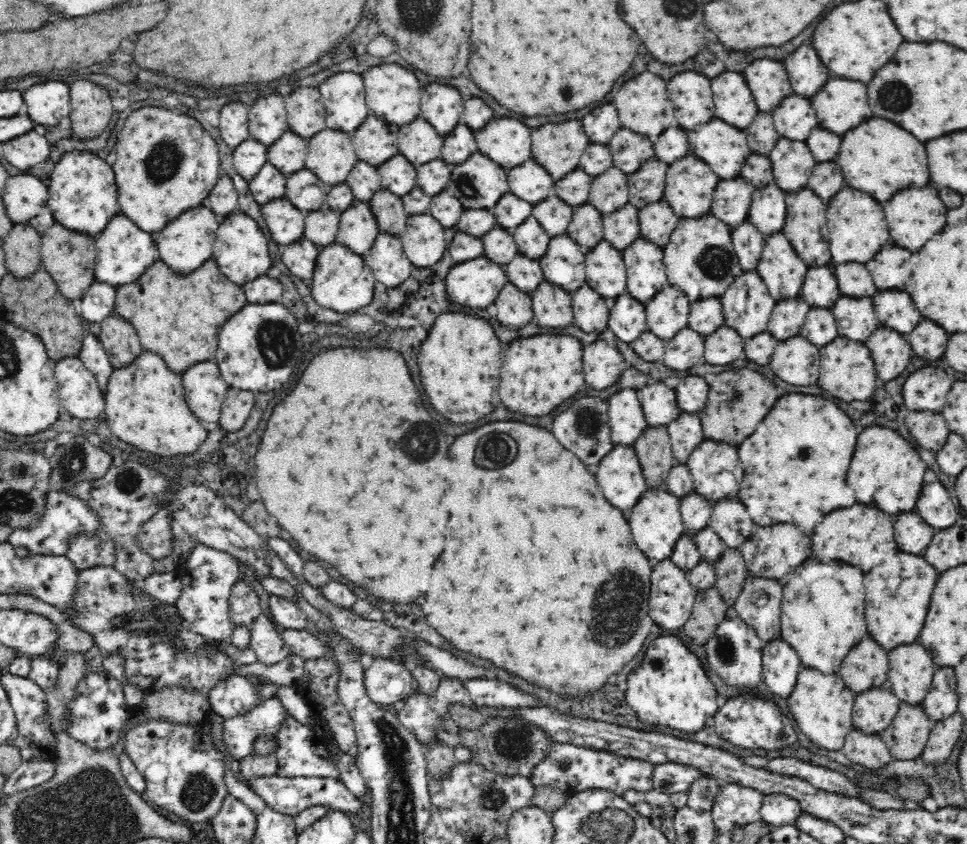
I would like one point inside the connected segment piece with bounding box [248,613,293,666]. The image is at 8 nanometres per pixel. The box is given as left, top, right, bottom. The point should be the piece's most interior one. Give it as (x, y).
(266, 643)

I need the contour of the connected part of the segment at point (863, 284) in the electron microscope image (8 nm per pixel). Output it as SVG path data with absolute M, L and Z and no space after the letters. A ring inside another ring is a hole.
M836 264L834 274L842 296L872 298L878 292L870 278L870 272L862 264Z

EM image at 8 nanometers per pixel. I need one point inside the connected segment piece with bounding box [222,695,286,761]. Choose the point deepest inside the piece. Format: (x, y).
(239, 732)

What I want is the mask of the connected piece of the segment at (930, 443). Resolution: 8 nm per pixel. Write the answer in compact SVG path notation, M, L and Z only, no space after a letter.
M932 411L909 412L910 414L906 416L906 428L912 434L914 442L924 450L931 450L935 453L942 450L951 432L941 413Z

